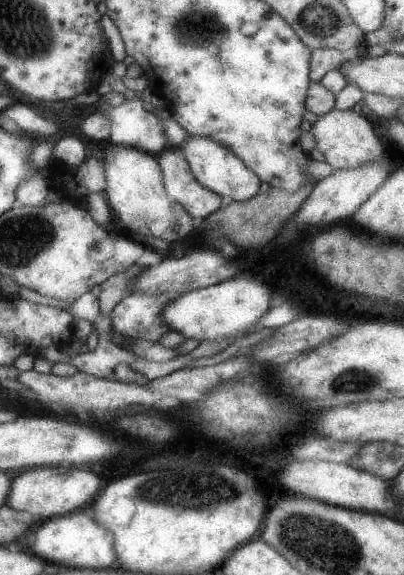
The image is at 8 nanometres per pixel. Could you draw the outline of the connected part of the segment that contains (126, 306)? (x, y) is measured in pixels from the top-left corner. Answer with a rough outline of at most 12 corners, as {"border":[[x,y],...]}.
{"border":[[125,295],[109,315],[113,334],[155,343],[166,296]]}

